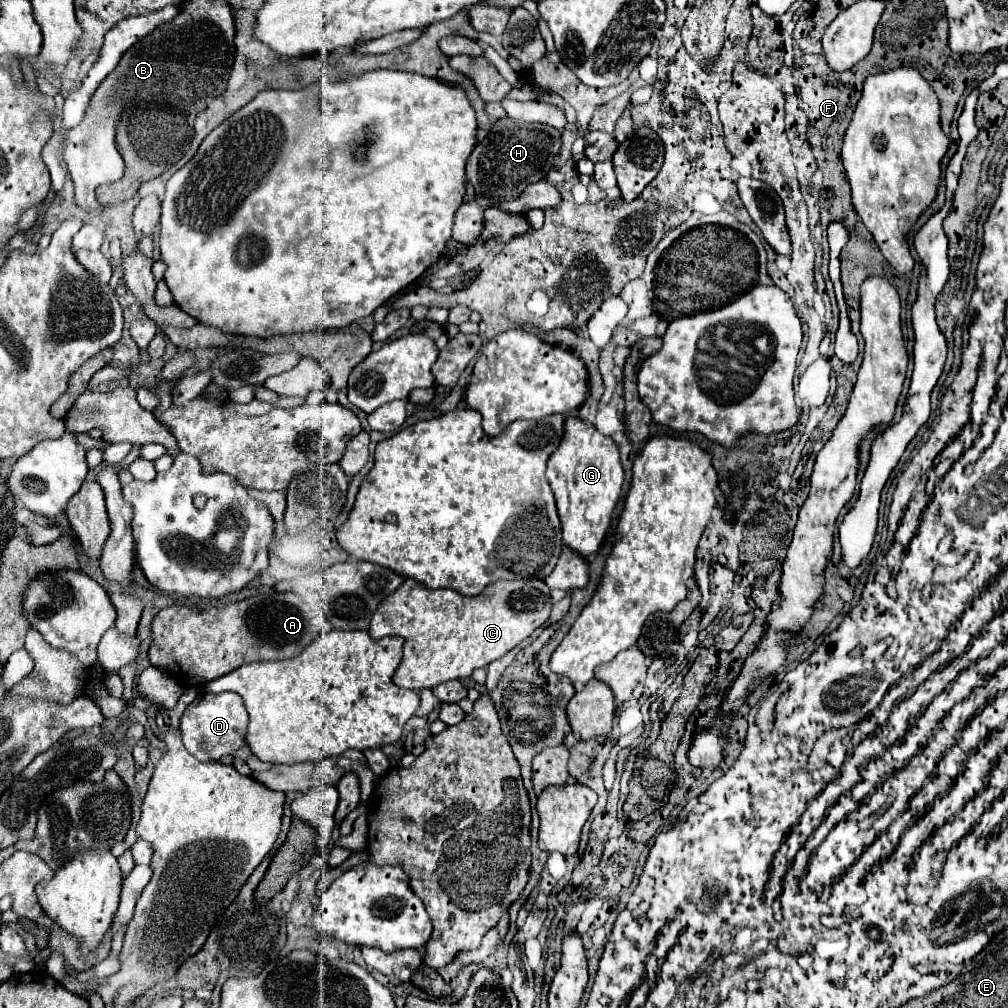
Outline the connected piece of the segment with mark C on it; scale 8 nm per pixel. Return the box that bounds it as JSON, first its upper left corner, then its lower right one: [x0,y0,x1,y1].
[369,579,551,689]

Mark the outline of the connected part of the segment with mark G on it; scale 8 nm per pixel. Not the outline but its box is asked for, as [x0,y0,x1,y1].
[547,417,623,557]

